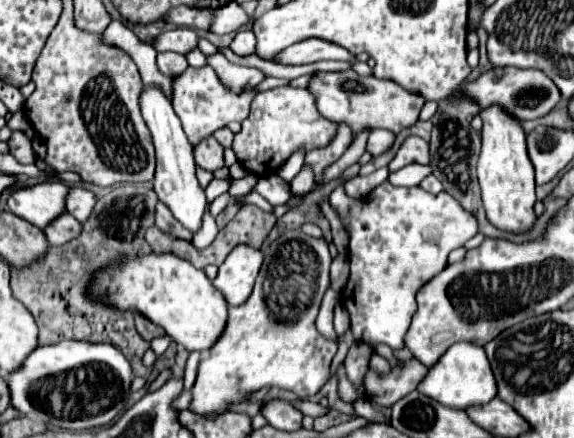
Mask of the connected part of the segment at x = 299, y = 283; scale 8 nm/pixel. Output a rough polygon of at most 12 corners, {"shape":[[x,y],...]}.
{"shape":[[326,240],[270,244],[246,304],[198,366],[190,412],[264,386],[316,396],[336,342],[316,330]]}

